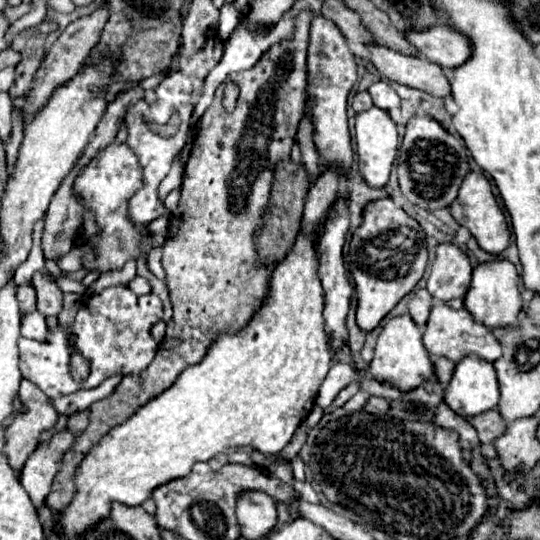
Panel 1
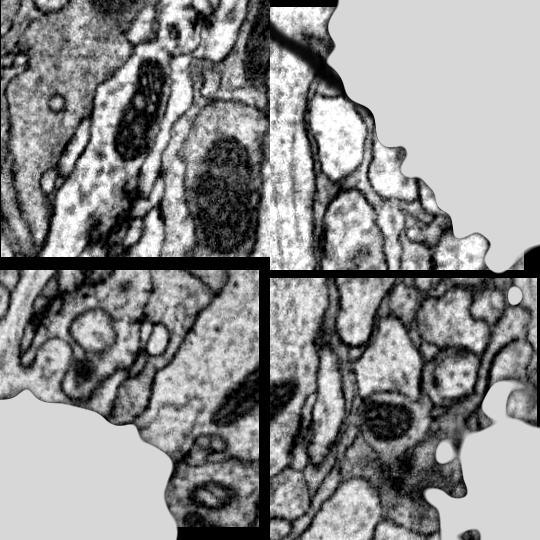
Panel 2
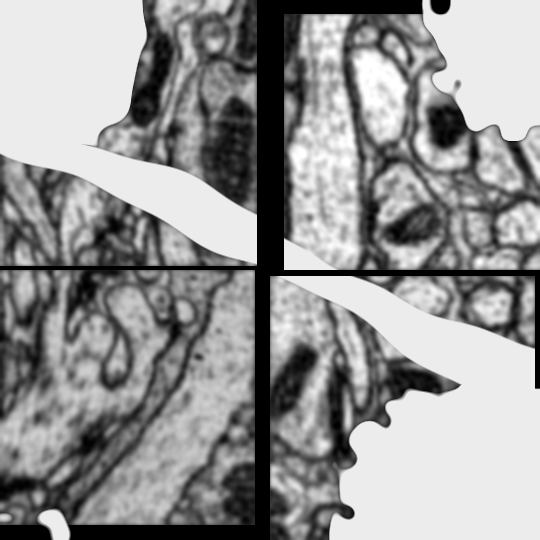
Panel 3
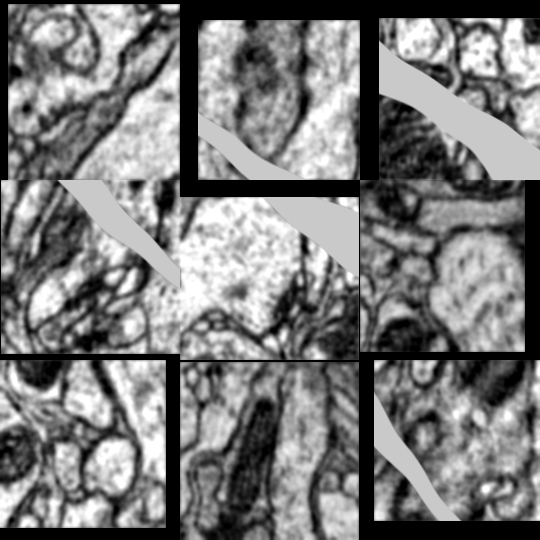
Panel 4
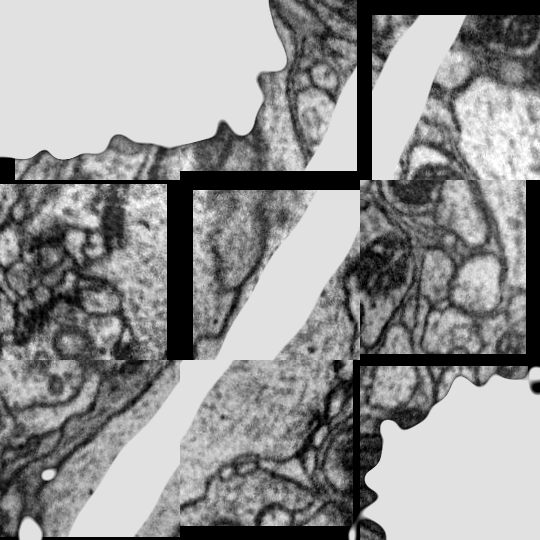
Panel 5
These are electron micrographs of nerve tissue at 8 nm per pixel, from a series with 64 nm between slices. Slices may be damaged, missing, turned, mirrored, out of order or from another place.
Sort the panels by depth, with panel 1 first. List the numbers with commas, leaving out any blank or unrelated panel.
1, 5, 4, 3, 2

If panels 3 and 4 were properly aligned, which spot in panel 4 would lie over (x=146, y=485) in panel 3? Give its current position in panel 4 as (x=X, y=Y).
(x=131, y=171)

